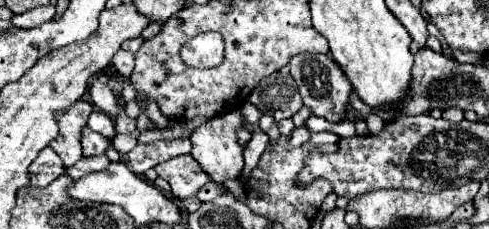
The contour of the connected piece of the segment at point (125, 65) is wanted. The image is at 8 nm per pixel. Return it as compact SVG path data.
M118 51L116 57L112 59L112 67L128 79L132 69L134 69L134 55L128 53L128 51Z

